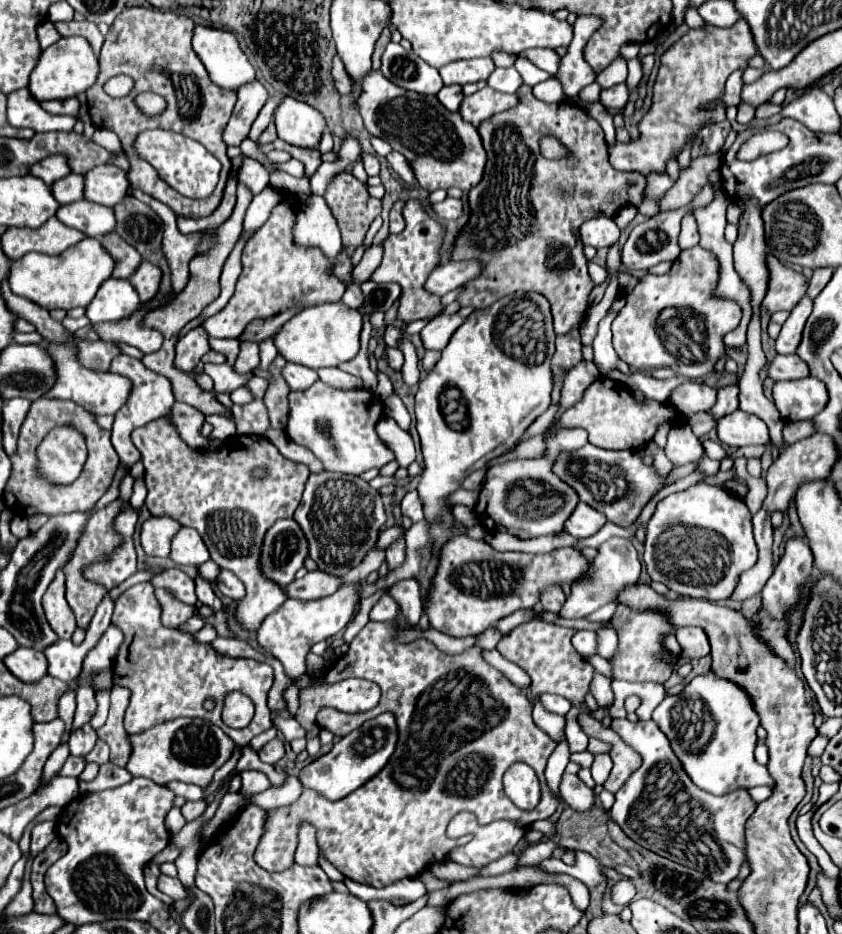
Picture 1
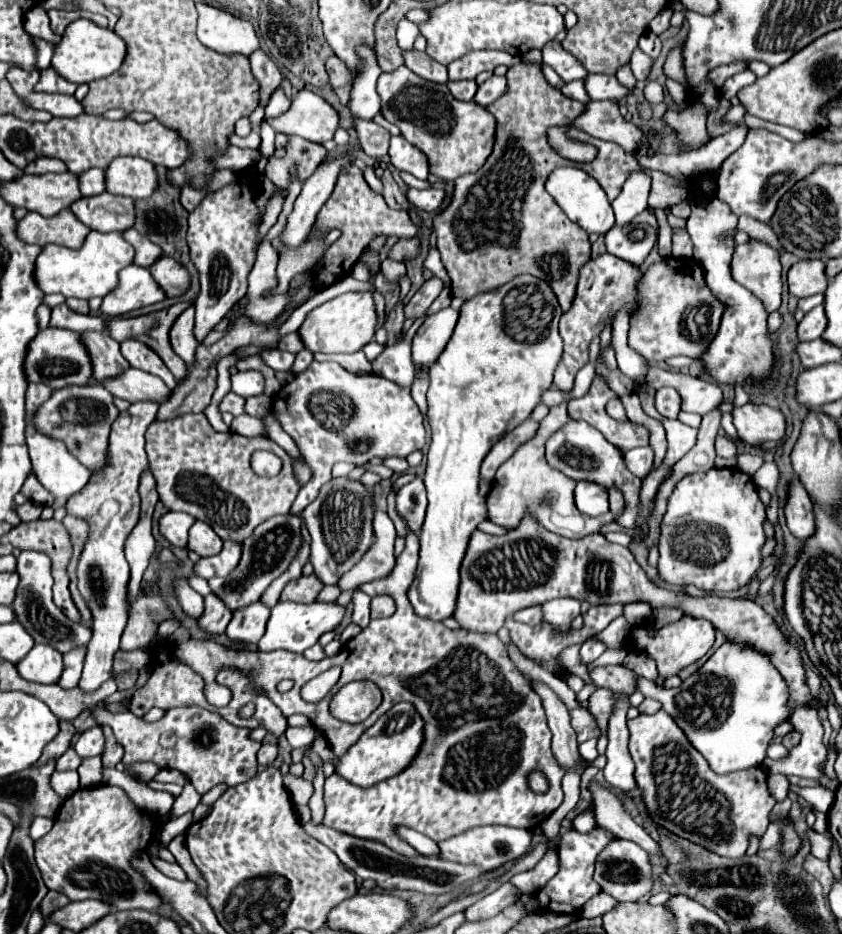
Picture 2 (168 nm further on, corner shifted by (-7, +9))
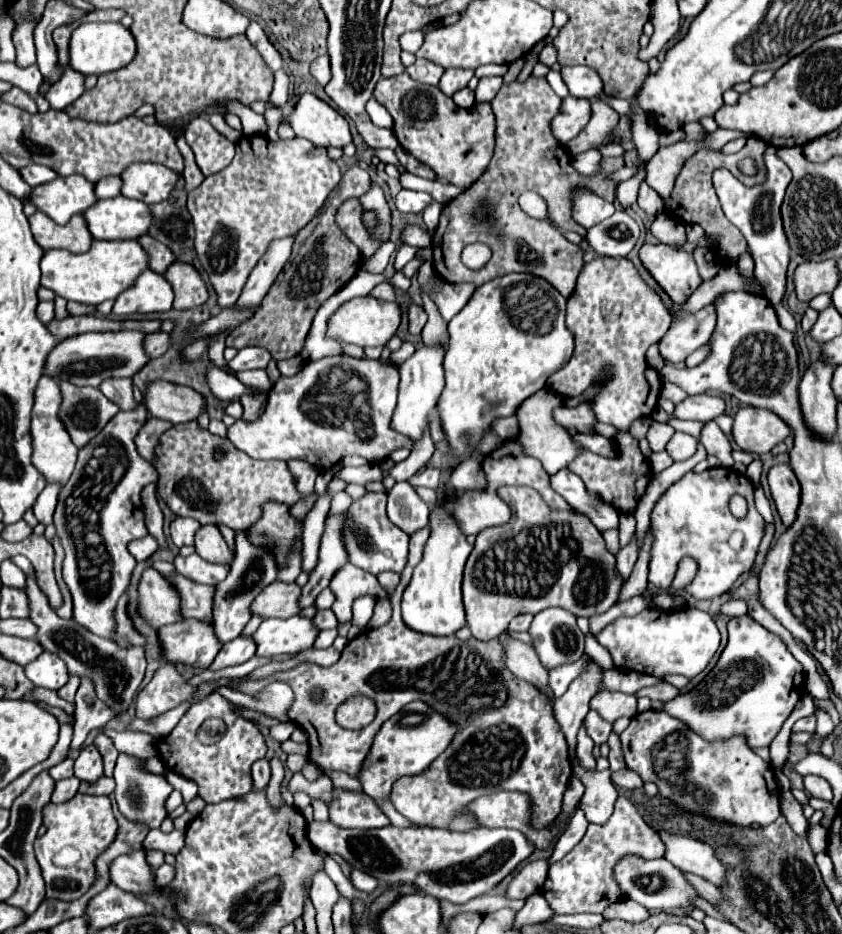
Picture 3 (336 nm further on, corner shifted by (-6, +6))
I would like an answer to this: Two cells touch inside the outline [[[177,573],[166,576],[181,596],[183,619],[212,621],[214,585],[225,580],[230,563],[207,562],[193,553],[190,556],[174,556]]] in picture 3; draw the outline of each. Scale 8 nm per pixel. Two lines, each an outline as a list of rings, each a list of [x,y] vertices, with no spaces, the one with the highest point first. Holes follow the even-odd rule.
[[[193,553],[190,556],[174,556],[174,568],[177,573],[198,584],[216,585],[225,580],[229,573],[230,563],[217,564],[207,562]]]
[[[178,573],[166,577],[181,596],[183,619],[212,621],[214,585],[198,584]]]

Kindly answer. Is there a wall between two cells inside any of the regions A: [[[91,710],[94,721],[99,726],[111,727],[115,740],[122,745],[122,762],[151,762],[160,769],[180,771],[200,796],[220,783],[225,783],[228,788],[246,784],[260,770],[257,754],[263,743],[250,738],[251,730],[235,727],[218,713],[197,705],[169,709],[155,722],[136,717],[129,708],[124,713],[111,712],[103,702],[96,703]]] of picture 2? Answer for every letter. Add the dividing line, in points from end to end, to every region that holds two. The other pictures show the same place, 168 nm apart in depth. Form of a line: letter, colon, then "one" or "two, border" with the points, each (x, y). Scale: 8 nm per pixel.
A: one

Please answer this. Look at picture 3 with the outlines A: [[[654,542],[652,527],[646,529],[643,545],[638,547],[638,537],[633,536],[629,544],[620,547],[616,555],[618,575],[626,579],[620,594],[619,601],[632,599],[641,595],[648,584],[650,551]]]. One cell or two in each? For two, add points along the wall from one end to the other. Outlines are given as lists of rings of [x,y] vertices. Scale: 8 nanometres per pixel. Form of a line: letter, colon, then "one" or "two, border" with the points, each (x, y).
A: two, border (639, 548), (633, 564), (628, 579)

